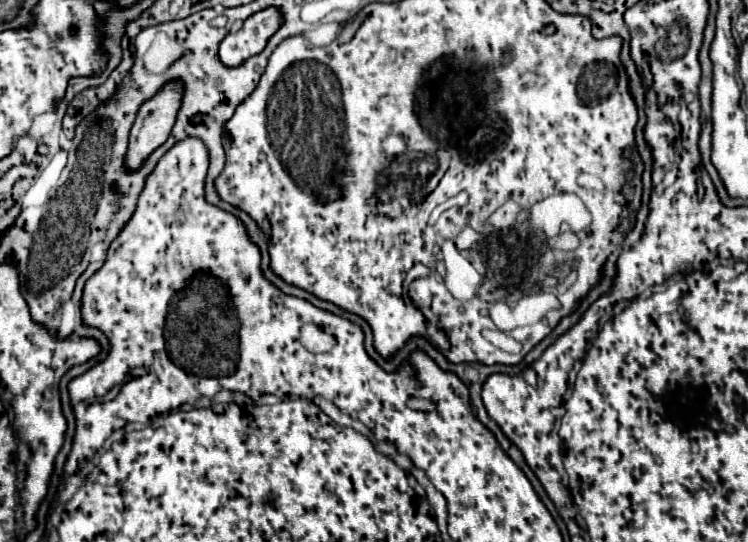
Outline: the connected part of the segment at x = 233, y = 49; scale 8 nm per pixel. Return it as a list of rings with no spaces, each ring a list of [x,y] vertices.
[[[266,7],[250,15],[242,29],[236,33],[228,33],[220,43],[220,59],[228,67],[236,67],[252,55],[258,55],[268,39],[278,31],[280,23],[284,23],[284,15],[280,15],[278,7]]]

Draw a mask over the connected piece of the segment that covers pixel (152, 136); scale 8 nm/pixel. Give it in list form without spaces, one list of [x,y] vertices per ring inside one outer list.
[[[174,79],[174,81],[168,81],[156,95],[152,95],[152,99],[142,103],[142,107],[136,115],[136,121],[132,125],[132,131],[130,131],[130,145],[128,145],[128,153],[124,159],[128,169],[138,169],[142,165],[142,161],[168,139],[170,129],[176,121],[176,113],[182,103],[182,95],[184,95],[184,83],[180,83],[180,79]]]

